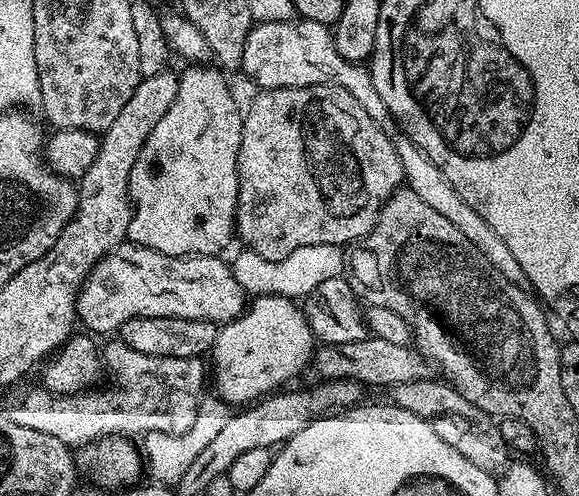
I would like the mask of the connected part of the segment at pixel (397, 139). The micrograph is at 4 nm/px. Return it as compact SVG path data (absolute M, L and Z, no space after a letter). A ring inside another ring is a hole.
M290 19L262 21L259 25L259 33L260 29L261 83L259 85L261 89L286 89L296 85L338 85L351 95L355 95L359 107L363 107L363 111L367 111L367 115L375 119L375 123L383 132L392 135L395 155L399 155L399 163L405 175L404 182L408 188L413 189L415 195L423 199L423 203L427 203L429 207L435 207L439 215L451 219L451 223L455 223L455 227L459 227L459 231L463 231L463 235L467 235L467 239L471 239L471 243L475 243L475 247L479 247L479 251L483 251L483 255L491 259L494 267L507 280L519 286L526 284L523 267L519 267L519 259L511 255L511 249L507 247L507 243L503 243L503 239L499 239L497 232L475 211L475 207L471 207L471 203L467 203L467 199L463 199L463 195L455 191L447 175L439 171L439 167L433 160L404 131L398 131L399 126L391 115L387 103L383 103L383 95L379 95L379 91L375 89L372 72L364 64L348 61L338 51L333 42L333 31L330 26L304 19Z

